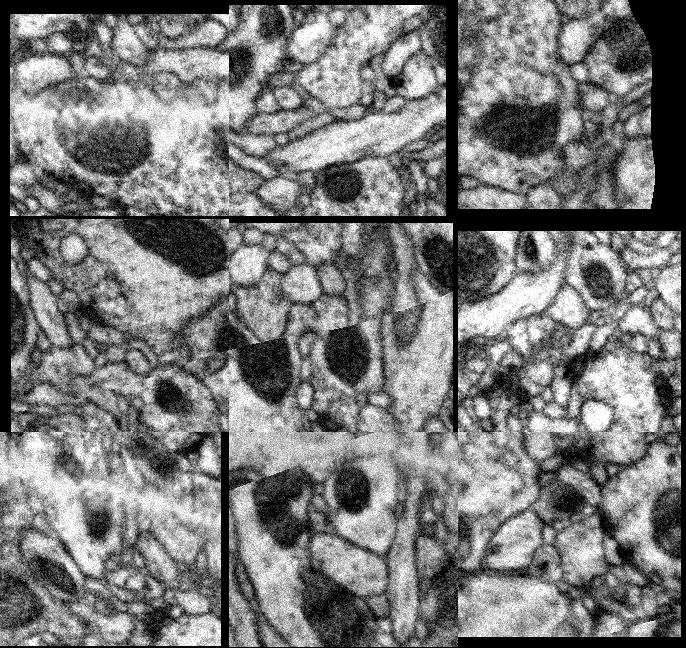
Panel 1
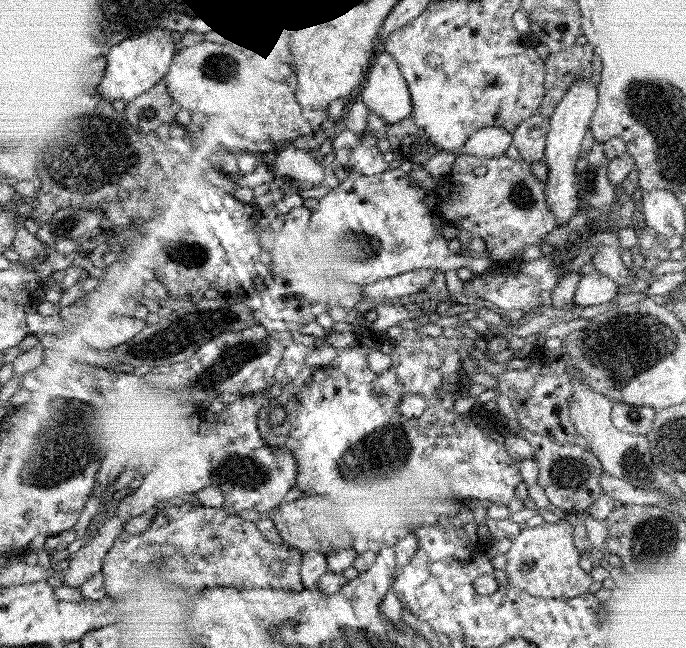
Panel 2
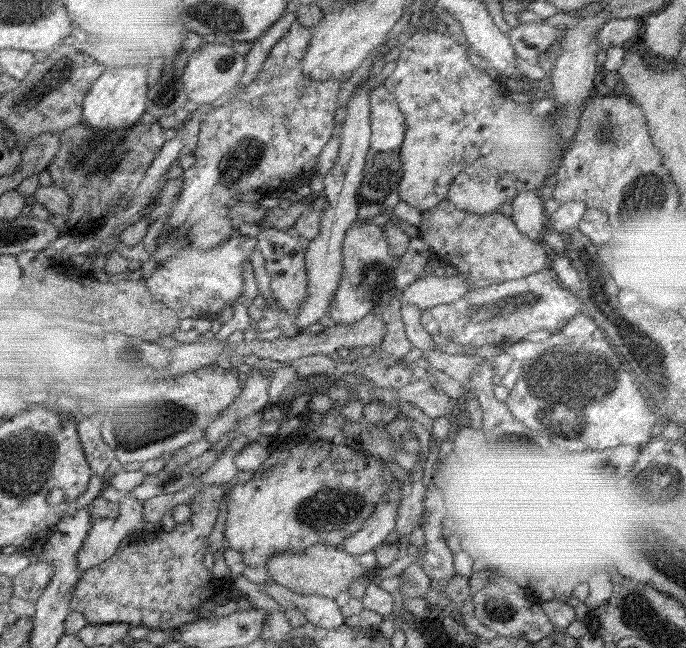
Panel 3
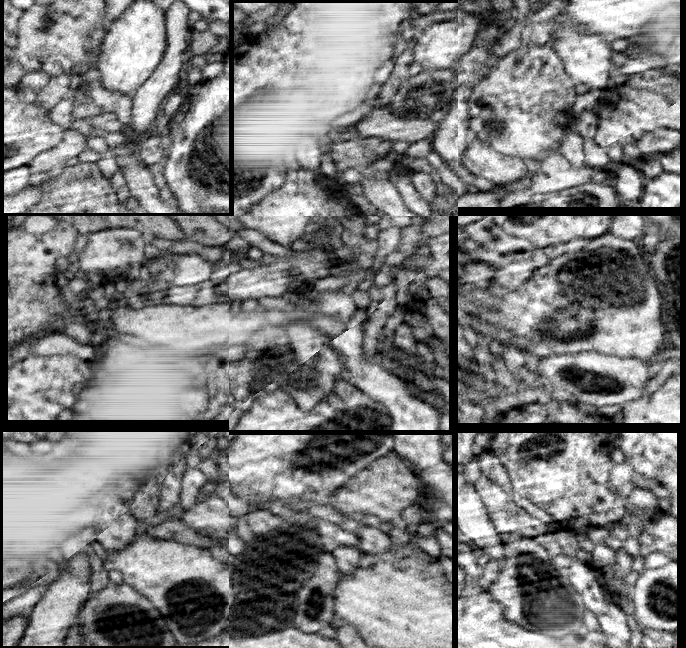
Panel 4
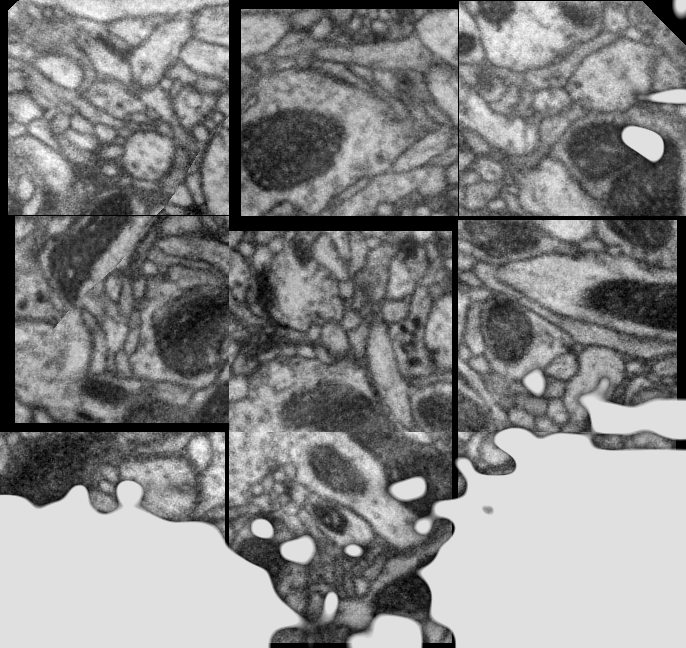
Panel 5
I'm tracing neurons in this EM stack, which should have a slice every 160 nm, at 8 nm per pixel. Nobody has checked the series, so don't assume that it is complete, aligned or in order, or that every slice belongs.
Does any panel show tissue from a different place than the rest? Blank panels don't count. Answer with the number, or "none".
none

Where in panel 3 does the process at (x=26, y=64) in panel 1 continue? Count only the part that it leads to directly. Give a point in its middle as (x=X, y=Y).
(x=62, y=552)

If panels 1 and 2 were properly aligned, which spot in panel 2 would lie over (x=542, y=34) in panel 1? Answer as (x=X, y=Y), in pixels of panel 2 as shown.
(x=536, y=643)

